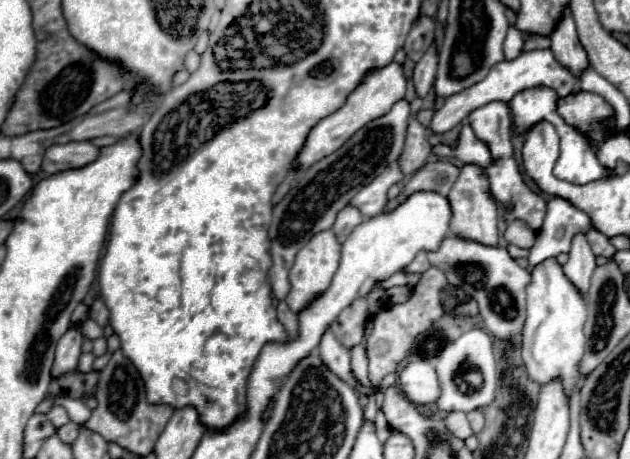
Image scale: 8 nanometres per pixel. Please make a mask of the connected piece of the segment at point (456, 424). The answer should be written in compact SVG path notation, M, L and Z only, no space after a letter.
M450 412L450 414L444 418L444 422L446 422L446 428L448 428L456 438L466 440L468 436L472 436L472 428L470 428L464 412Z

